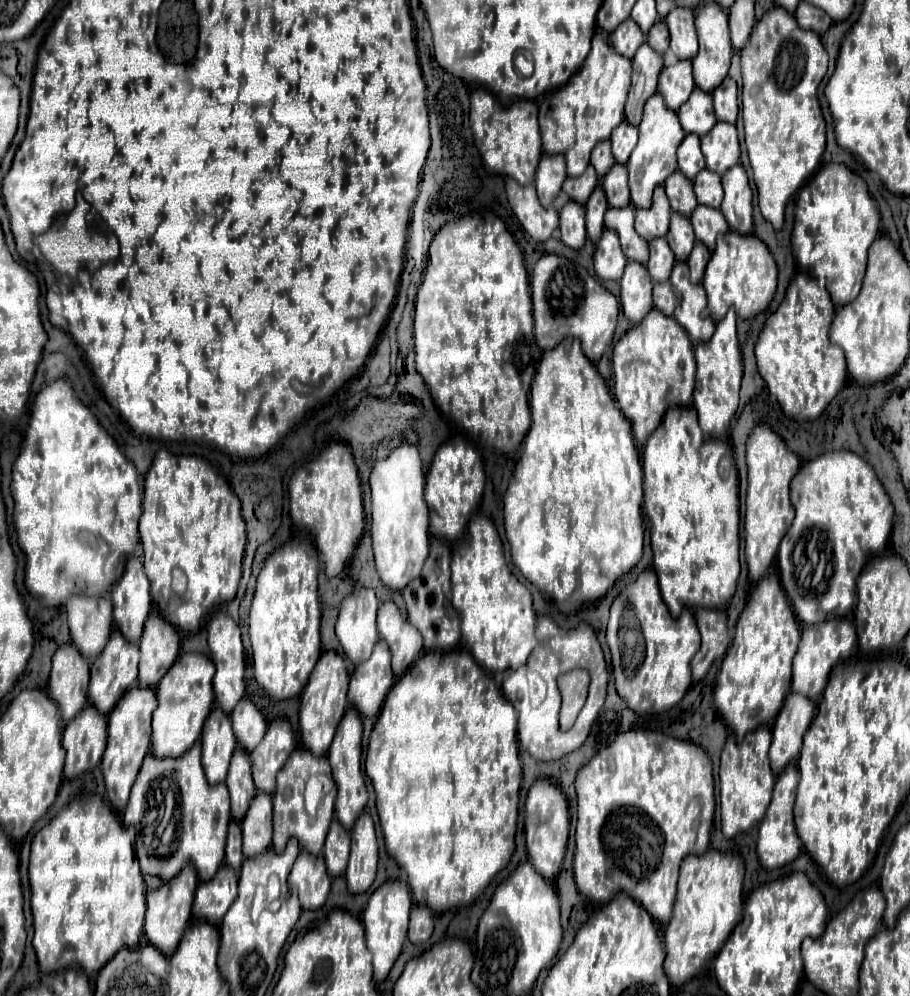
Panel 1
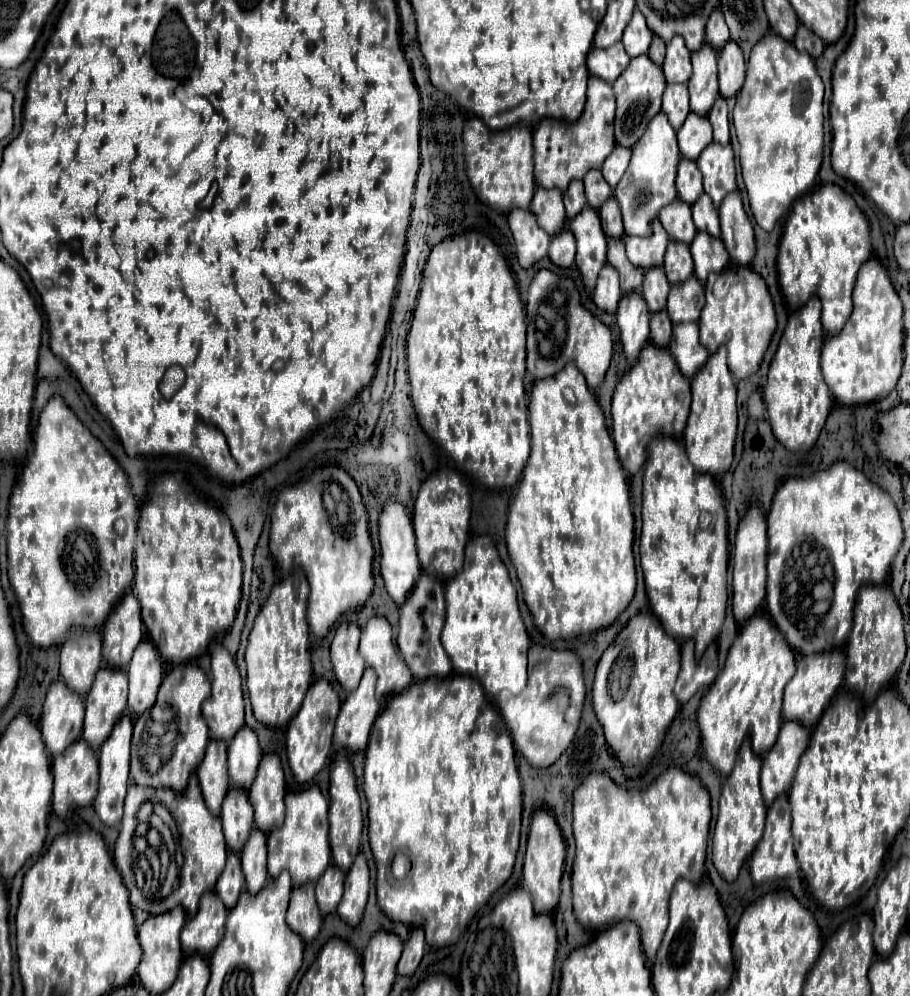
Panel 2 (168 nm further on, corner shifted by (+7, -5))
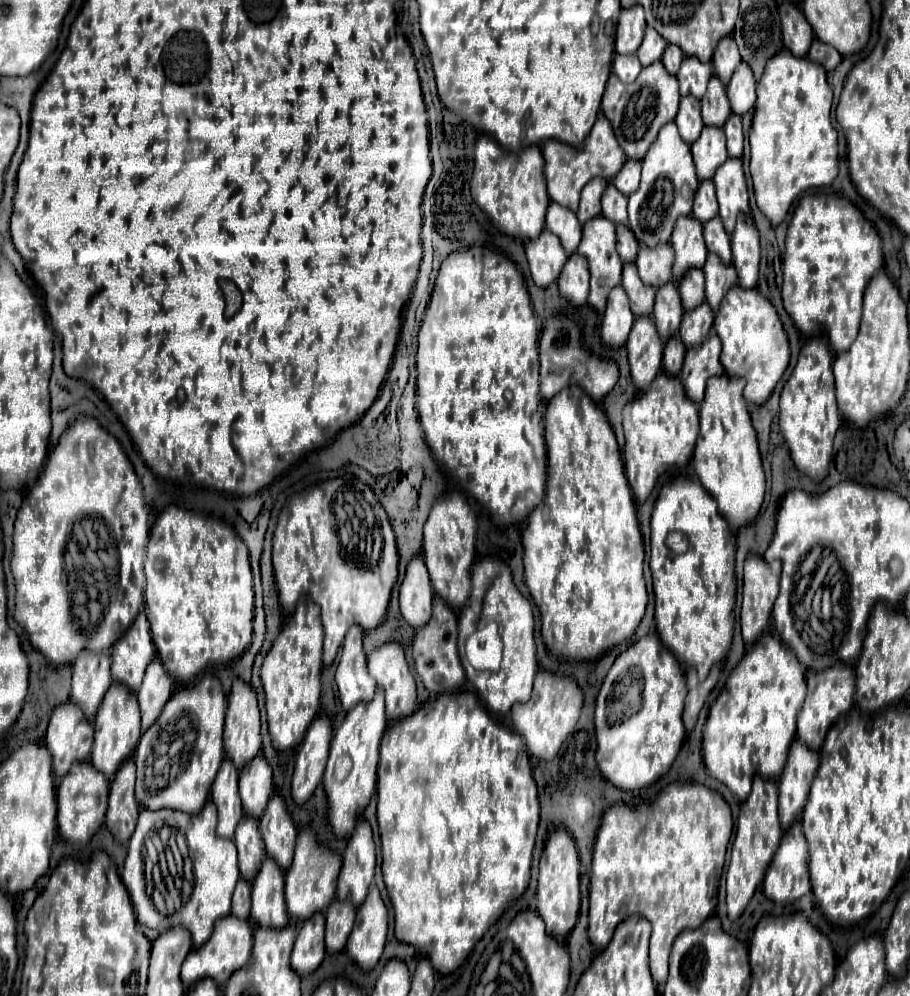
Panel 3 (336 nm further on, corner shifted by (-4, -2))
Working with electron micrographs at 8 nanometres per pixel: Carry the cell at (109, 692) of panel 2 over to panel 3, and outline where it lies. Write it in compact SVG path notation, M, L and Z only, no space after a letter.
M114 682L114 686L110 686L110 690L106 692L106 698L102 700L102 706L96 712L94 718L94 748L90 754L90 764L100 770L108 780L114 776L114 772L118 770L118 766L134 754L138 738L142 734L142 726L140 726L140 708L138 708L138 700L136 694L132 690L126 690L126 686L122 686L122 682Z

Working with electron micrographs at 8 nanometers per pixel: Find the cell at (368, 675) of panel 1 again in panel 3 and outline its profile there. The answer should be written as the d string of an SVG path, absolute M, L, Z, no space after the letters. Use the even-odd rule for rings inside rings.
M378 688L370 702L360 702L358 706L354 706L348 712L346 720L338 726L338 730L334 734L328 766L324 772L324 790L328 796L328 804L330 804L330 812L328 812L330 824L332 824L332 830L336 832L336 836L348 836L354 828L356 816L362 814L362 810L370 802L370 796L376 786L380 740L382 740L386 726L388 726L388 720L386 720L386 710L384 710L384 690ZM342 756L348 756L352 760L352 768L350 768L348 776L338 778L334 774L334 768L336 768L336 760Z

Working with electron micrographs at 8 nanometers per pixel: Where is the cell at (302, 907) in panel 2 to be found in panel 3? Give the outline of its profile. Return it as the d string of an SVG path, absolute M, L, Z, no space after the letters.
M318 912L308 918L300 926L300 934L296 938L290 966L300 974L306 976L308 972L316 970L324 958L326 944L324 944L324 914Z

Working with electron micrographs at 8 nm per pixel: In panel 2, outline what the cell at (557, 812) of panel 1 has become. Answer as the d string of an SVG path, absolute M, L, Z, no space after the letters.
M537 811L531 821L529 841L527 841L527 855L523 865L523 885L531 893L535 913L551 913L561 895L561 875L565 869L565 841L561 829L555 823L555 817L547 811Z

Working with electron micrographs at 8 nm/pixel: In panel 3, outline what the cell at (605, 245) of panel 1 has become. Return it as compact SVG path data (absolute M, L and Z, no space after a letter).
M614 286L606 300L604 322L602 322L602 342L610 346L626 344L632 324L634 324L634 314L630 310L626 290L622 286Z

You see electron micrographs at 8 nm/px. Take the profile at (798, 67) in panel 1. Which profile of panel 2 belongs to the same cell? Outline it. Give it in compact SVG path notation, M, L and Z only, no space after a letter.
M775 33L751 51L747 79L737 95L733 125L741 143L741 171L759 227L771 231L797 195L807 193L823 161L823 81L809 53L799 53Z

